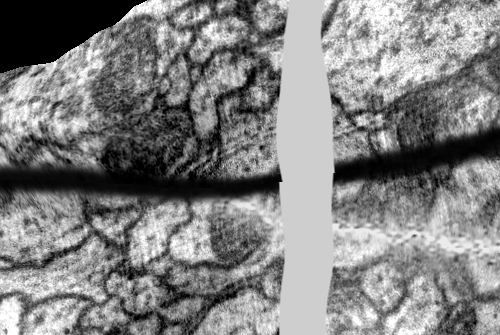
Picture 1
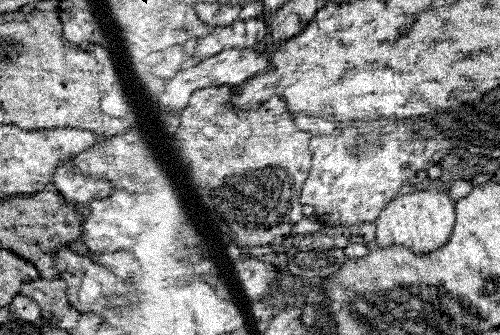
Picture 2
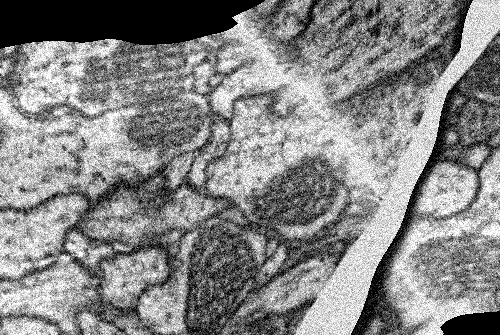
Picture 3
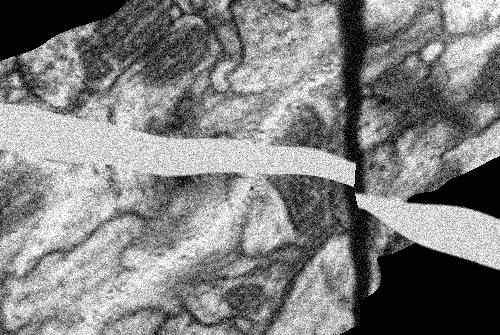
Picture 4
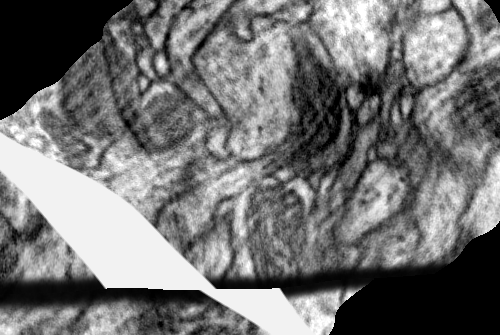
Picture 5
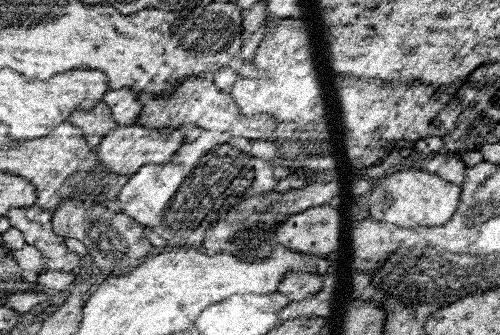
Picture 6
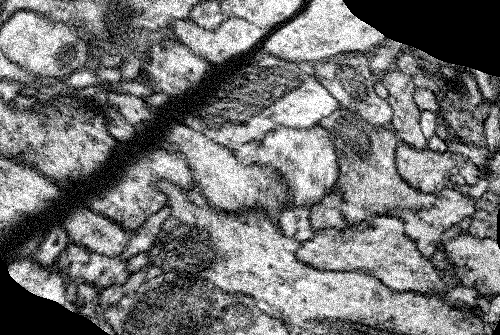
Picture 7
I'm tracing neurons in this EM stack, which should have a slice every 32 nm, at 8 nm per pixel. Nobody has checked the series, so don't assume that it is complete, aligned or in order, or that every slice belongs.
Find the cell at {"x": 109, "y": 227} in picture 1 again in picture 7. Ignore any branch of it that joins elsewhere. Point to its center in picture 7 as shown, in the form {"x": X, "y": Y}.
{"x": 322, "y": 217}

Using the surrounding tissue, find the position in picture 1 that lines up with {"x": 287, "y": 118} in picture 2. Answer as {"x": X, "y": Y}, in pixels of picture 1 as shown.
{"x": 347, "y": 120}

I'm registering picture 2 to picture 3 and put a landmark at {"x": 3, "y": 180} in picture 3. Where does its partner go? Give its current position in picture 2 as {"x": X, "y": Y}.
{"x": 16, "y": 99}

